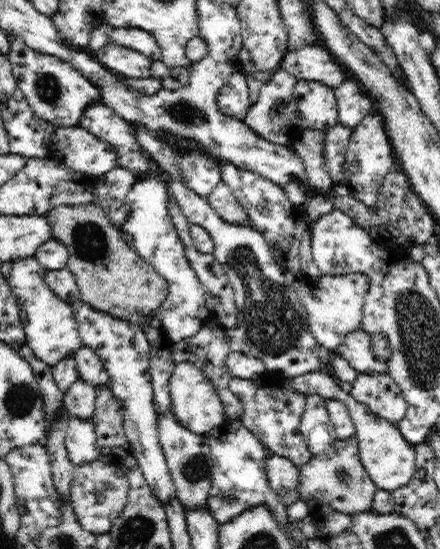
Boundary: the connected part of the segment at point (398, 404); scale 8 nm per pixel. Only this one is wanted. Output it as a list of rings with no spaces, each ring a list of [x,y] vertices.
[[[387,373],[359,374],[349,384],[350,395],[365,404],[369,412],[397,424],[403,420],[408,404],[399,385]]]

